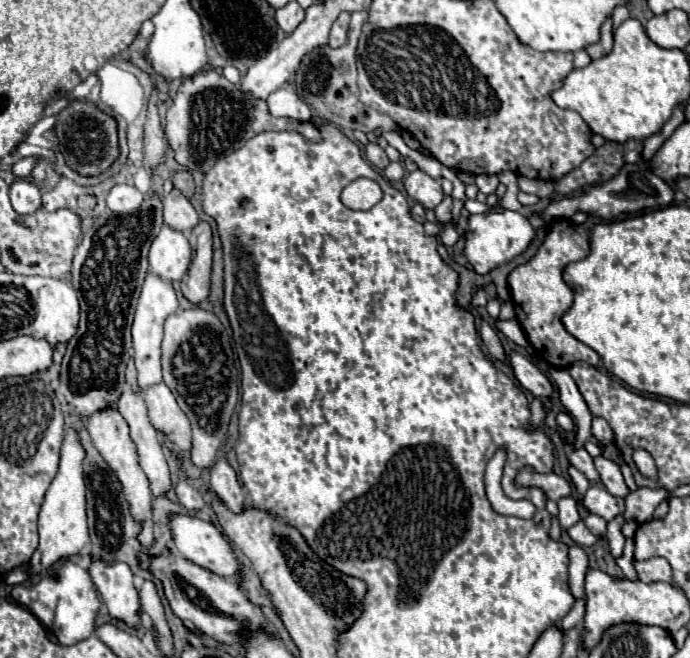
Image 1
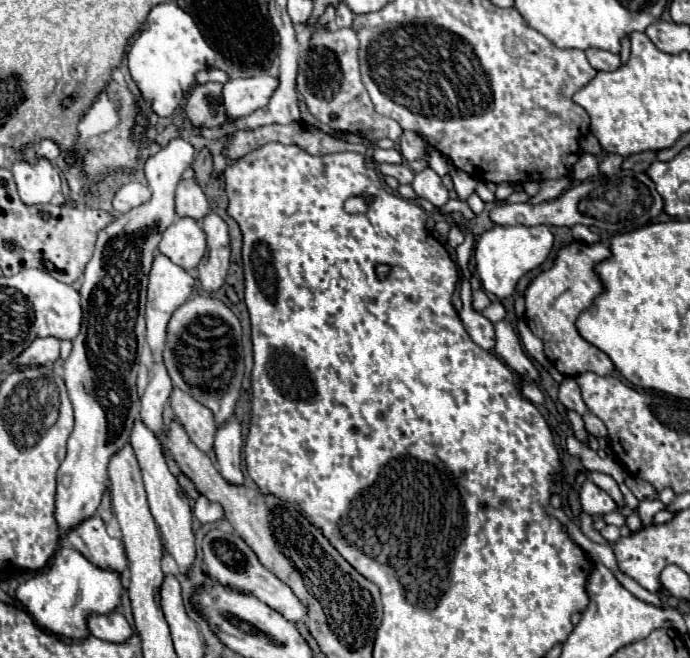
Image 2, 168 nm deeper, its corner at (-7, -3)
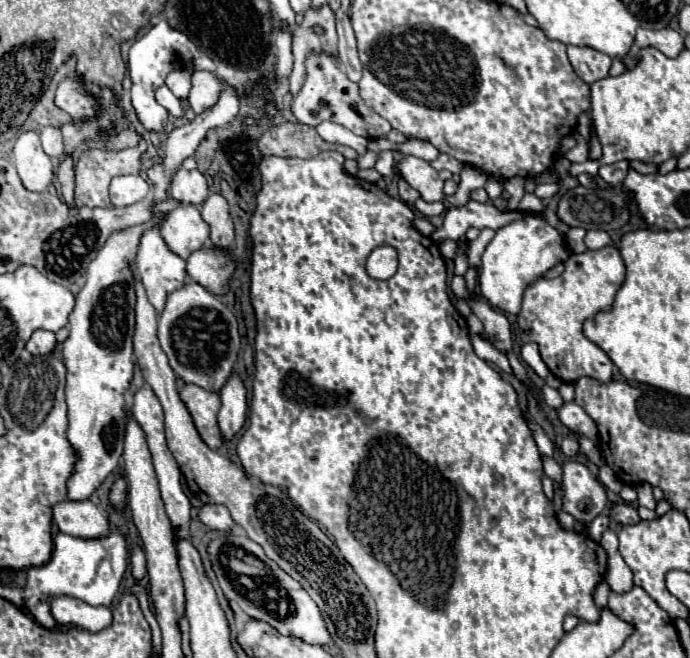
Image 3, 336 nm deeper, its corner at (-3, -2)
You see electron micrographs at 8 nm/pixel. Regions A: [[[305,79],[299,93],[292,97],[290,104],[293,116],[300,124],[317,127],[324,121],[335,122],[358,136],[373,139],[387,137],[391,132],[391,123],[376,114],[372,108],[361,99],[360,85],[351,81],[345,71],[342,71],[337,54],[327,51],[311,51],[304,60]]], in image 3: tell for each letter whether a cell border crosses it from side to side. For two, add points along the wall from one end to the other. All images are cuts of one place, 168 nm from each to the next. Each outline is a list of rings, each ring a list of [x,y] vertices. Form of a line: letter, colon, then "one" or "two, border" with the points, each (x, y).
A: one

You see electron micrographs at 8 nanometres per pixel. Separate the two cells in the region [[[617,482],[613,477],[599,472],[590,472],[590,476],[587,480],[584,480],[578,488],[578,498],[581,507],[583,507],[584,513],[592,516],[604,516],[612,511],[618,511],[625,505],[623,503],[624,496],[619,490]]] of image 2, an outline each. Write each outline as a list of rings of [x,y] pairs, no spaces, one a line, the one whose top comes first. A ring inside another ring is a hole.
[[[590,472],[589,478],[593,483],[595,483],[595,485],[597,485],[597,487],[603,489],[603,491],[607,492],[611,496],[611,499],[613,499],[617,504],[618,510],[625,505],[625,503],[623,503],[623,493],[619,490],[620,488],[613,477],[604,473]]]
[[[588,477],[578,488],[578,498],[584,513],[592,516],[604,516],[612,511],[618,511],[617,504],[611,496],[600,489]]]

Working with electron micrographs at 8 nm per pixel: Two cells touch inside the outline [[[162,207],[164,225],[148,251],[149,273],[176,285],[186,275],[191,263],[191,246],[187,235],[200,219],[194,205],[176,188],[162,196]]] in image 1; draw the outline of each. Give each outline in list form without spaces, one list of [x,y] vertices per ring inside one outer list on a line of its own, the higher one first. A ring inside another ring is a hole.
[[[173,188],[172,191],[164,194],[162,207],[164,225],[170,226],[173,230],[188,234],[198,225],[199,214],[180,190]]]
[[[163,225],[148,251],[149,273],[178,284],[191,263],[191,246],[187,235]]]

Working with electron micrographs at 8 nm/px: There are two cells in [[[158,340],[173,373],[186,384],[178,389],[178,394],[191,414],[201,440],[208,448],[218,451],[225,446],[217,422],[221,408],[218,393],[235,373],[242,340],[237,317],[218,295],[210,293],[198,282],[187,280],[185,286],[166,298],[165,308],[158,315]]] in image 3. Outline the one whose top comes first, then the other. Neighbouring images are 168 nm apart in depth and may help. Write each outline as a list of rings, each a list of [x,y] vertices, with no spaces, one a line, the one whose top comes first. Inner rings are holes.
[[[187,280],[166,298],[165,308],[158,315],[158,340],[179,381],[219,393],[235,373],[242,339],[237,317],[220,297]]]
[[[186,384],[178,389],[181,401],[191,414],[193,423],[203,443],[208,448],[218,451],[225,444],[218,428],[217,416],[221,400],[216,392],[209,392],[196,384]]]

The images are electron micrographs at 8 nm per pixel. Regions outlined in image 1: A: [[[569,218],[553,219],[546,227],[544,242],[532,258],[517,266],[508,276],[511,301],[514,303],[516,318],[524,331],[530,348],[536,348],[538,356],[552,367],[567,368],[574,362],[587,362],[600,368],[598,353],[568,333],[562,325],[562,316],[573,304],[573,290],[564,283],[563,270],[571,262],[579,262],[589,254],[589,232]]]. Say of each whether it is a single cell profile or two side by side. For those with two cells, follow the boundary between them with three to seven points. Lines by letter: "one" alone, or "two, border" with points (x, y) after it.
A: one

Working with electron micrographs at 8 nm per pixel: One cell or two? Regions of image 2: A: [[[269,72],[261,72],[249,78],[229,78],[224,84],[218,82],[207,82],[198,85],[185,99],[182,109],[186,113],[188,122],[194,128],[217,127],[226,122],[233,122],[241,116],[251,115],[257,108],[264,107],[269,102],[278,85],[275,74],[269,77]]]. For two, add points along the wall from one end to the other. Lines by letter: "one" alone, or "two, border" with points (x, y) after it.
A: two, border (223, 84), (221, 87), (221, 105), (225, 116), (229, 120)

